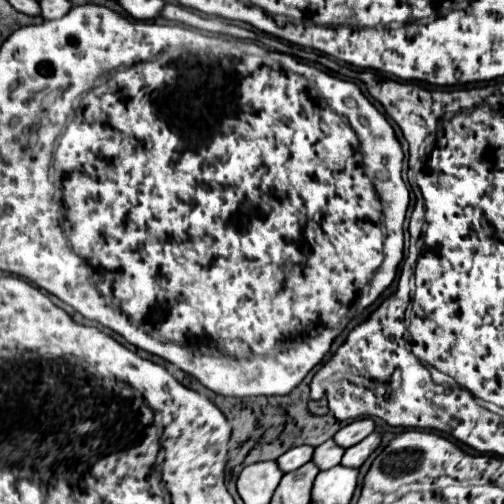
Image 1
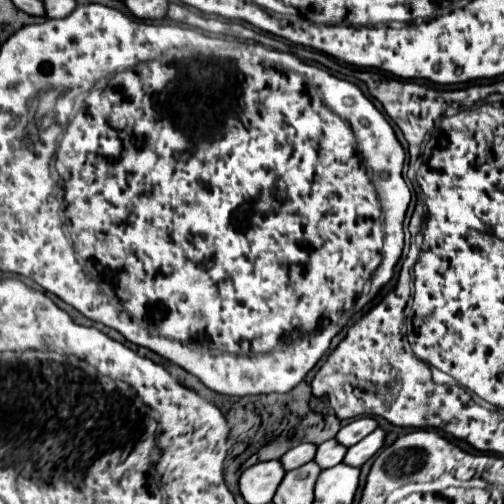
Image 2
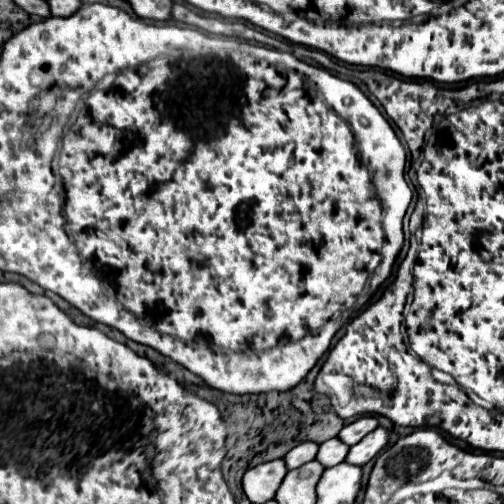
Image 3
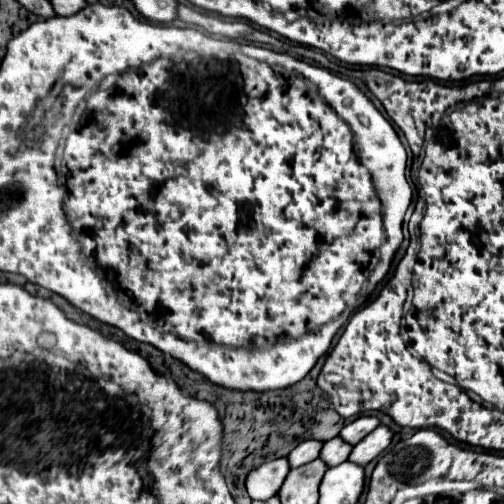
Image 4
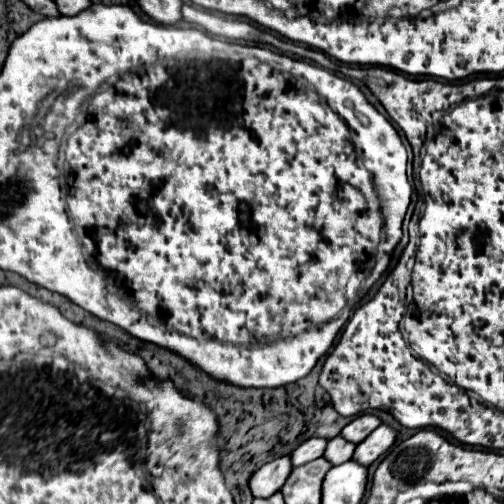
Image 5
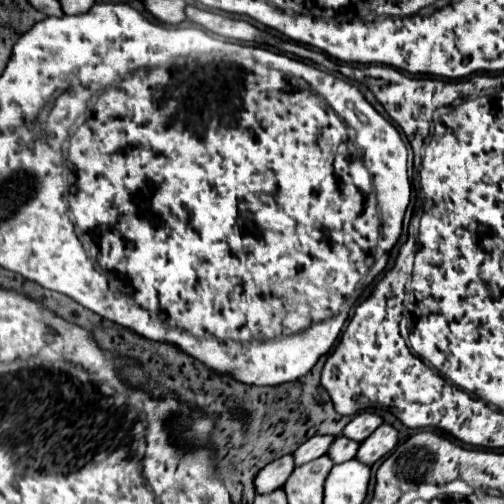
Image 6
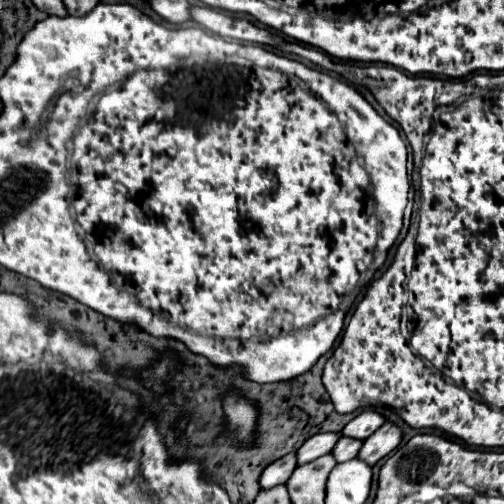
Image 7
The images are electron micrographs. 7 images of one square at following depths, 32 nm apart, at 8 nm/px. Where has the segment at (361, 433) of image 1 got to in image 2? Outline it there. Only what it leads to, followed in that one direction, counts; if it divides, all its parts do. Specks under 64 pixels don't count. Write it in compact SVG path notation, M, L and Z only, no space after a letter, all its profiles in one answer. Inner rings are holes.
M358 418L358 420L352 420L350 424L346 424L344 428L340 428L340 432L336 434L336 440L338 440L338 444L344 444L346 448L350 448L374 430L376 430L374 418Z

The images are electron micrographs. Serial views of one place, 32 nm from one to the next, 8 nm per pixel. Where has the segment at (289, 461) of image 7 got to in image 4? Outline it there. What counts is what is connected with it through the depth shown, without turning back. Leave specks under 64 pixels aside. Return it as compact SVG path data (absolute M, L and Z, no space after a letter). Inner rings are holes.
M286 458L264 462L262 466L254 468L246 476L248 496L252 500L268 500L268 498L276 496L276 492L282 486L288 472L290 472L290 468L288 468Z

